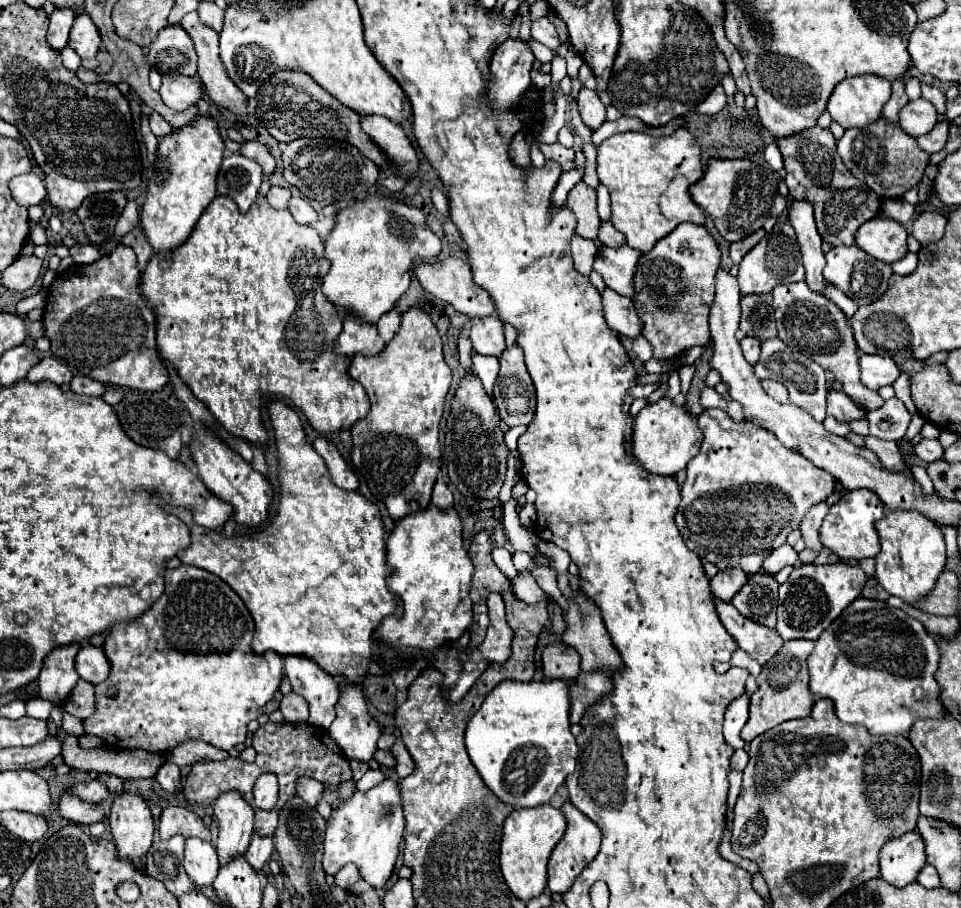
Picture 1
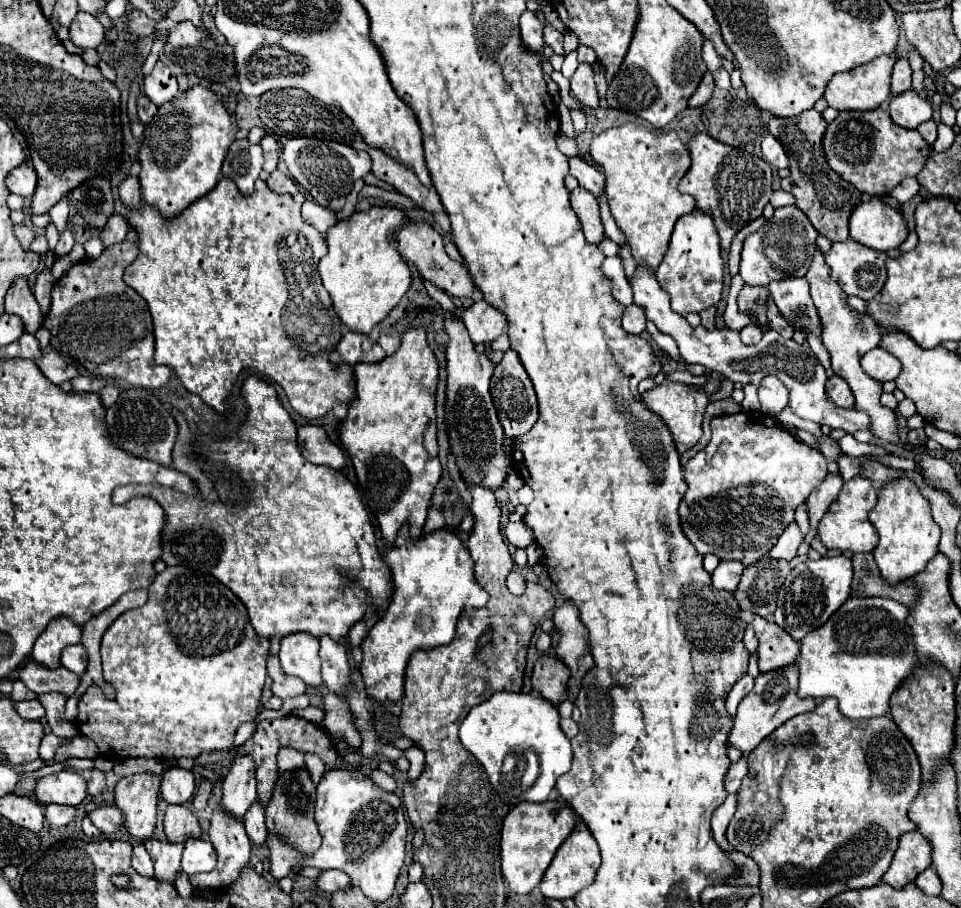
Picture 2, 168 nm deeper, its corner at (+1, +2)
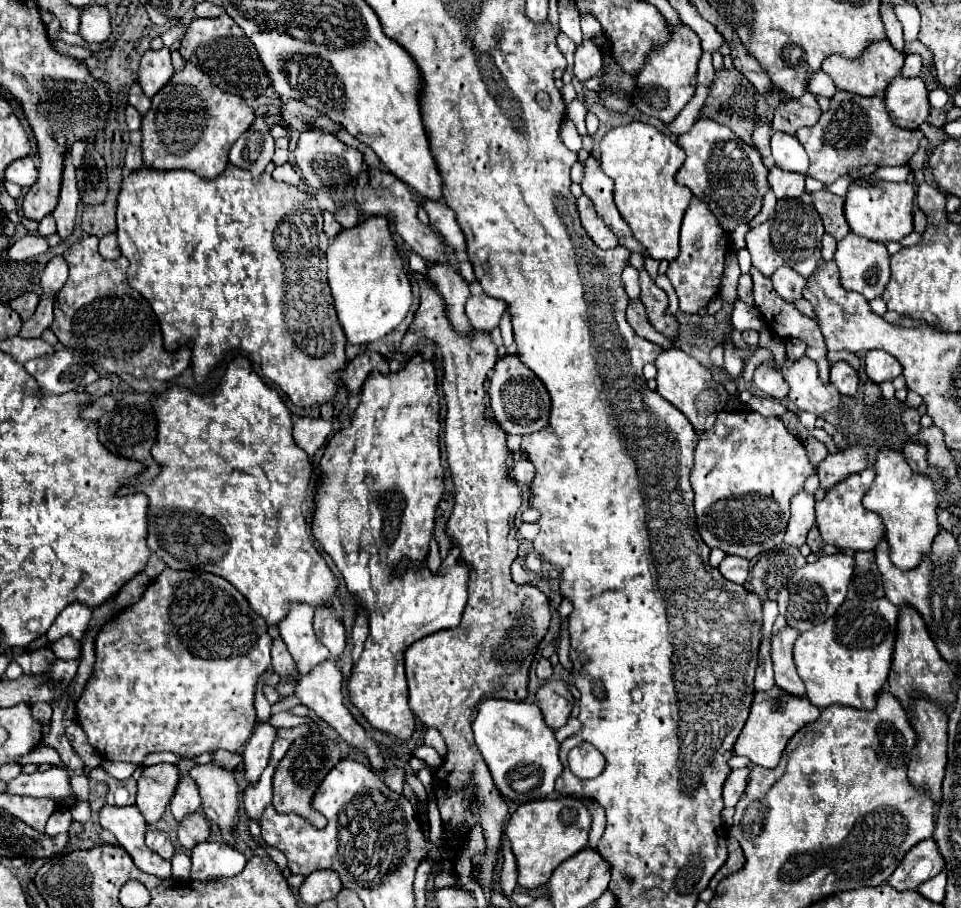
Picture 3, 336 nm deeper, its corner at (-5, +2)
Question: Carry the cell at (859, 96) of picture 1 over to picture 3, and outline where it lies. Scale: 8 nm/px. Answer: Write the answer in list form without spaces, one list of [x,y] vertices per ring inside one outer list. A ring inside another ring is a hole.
[[[879,40],[869,44],[861,56],[857,56],[855,60],[851,58],[843,58],[839,54],[831,54],[823,60],[823,70],[833,78],[835,86],[853,94],[861,94],[861,96],[877,96],[883,94],[885,88],[891,84],[891,80],[901,72],[903,68],[903,54],[899,50],[895,50],[895,46],[889,40]]]

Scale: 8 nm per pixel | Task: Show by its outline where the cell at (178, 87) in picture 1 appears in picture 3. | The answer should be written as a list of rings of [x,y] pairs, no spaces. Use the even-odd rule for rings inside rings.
[[[169,48],[147,50],[141,58],[137,74],[139,74],[137,80],[139,80],[145,96],[151,98],[155,92],[159,92],[165,86],[165,80],[169,80],[169,76],[173,76]]]

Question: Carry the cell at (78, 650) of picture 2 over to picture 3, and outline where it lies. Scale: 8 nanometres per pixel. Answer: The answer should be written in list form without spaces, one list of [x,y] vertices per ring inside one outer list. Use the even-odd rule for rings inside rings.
[[[69,636],[55,640],[53,644],[49,644],[49,648],[57,658],[63,658],[63,660],[73,660],[73,658],[81,656],[81,642],[75,638],[69,638]]]

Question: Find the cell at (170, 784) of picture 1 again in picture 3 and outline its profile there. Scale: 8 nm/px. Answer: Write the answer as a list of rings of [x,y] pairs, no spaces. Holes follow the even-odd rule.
[[[183,776],[179,786],[177,786],[177,792],[171,800],[171,814],[175,816],[175,820],[183,820],[185,816],[193,814],[193,812],[199,812],[201,808],[201,796],[197,792],[197,784],[193,784],[189,780],[189,776]]]

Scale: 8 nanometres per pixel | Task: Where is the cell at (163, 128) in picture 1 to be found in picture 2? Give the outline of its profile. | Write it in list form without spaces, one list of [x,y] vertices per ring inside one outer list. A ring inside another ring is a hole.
[[[141,96],[139,102],[137,102],[137,110],[139,110],[139,118],[143,124],[149,124],[153,120],[153,116],[157,114],[157,106],[147,98],[147,96]]]

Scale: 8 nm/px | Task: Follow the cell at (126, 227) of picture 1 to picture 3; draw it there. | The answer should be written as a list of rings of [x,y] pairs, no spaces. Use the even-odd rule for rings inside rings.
[[[111,234],[111,236],[103,236],[99,240],[99,254],[105,258],[105,260],[117,260],[121,256],[121,250],[119,250],[119,244],[117,244],[117,236]]]

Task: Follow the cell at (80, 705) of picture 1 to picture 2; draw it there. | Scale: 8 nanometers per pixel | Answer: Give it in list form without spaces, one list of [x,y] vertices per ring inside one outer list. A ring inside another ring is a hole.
[[[29,660],[25,668],[19,672],[21,682],[33,690],[35,694],[45,694],[45,692],[61,692],[67,698],[77,692],[77,686],[81,684],[81,678],[75,676],[73,672],[67,672],[67,668],[41,668],[41,664],[35,664],[35,660]]]

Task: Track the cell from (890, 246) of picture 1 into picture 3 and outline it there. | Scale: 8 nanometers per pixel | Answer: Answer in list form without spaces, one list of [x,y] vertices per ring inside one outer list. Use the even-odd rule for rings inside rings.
[[[853,182],[845,194],[845,220],[853,232],[869,240],[901,240],[903,236],[913,232],[913,196],[915,190],[909,182]]]

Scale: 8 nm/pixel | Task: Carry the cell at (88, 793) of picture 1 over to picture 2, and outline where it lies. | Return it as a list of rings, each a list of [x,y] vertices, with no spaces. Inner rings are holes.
[[[63,770],[41,778],[35,786],[35,796],[43,804],[79,806],[87,798],[87,780],[73,770]]]

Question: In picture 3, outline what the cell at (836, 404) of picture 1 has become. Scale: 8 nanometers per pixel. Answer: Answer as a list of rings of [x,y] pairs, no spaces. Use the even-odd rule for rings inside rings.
[[[847,362],[831,364],[831,384],[845,396],[853,396],[859,388],[859,372]]]

